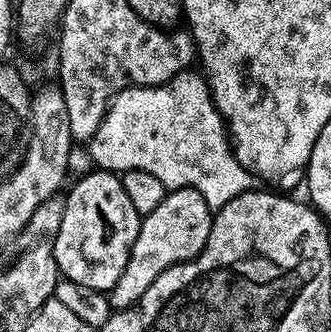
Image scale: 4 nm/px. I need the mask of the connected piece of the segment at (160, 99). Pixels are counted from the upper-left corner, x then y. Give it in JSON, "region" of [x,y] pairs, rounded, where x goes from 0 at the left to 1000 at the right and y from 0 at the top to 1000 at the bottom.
{"region":[[[562,205],[517,241],[477,259],[387,259],[363,271],[299,373],[287,410],[263,431],[269,476],[284,503],[332,518],[429,512],[456,518],[514,572],[586,572],[625,602],[634,633],[653,639],[710,590],[767,569],[770,539],[734,509],[704,467],[698,419],[668,340],[644,307],[631,253],[592,208]]]}

